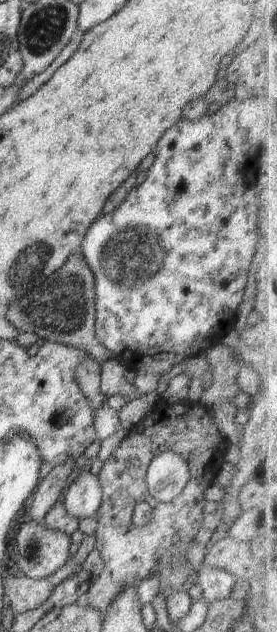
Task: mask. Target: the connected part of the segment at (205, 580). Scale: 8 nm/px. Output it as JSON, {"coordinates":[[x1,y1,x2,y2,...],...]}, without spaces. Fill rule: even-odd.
{"coordinates":[[204,565,198,570,196,578,196,584,202,588,203,600,208,603,232,597,238,581,239,579,229,572]]}

